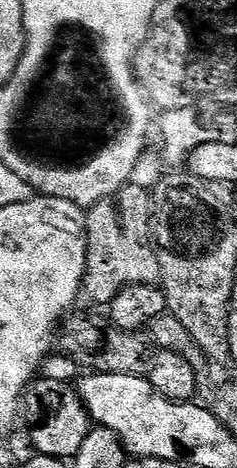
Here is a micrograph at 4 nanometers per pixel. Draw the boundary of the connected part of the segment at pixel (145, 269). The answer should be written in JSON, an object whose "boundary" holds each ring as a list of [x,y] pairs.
{"boundary":[[[132,184],[123,187],[119,192],[115,192],[111,196],[107,196],[107,200],[99,200],[99,204],[88,207],[85,216],[85,239],[87,240],[87,248],[85,249],[85,281],[83,283],[83,294],[90,298],[93,302],[98,302],[98,307],[108,307],[111,300],[115,300],[115,296],[119,296],[119,292],[123,292],[123,288],[134,286],[135,284],[143,284],[151,286],[160,283],[161,280],[161,256],[157,253],[157,247],[154,243],[151,233],[151,194],[150,191],[139,188]]]}

